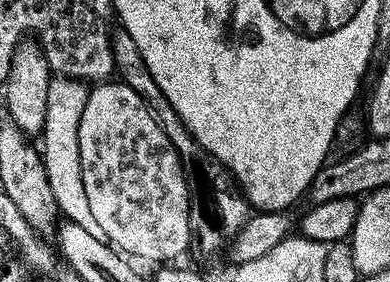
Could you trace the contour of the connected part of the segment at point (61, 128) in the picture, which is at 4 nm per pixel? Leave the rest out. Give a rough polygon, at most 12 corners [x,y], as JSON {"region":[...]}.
{"region":[[55,77],[40,153],[61,217],[102,238],[80,120],[91,87]]}

